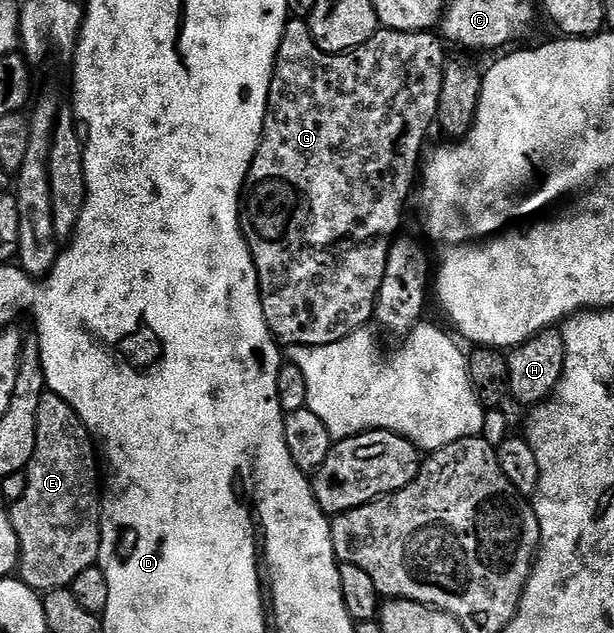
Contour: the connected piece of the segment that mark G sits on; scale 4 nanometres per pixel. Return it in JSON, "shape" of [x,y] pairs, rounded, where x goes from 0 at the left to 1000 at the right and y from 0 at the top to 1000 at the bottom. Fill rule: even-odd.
{"shape":[[[469,30],[464,47],[458,54],[458,73],[451,79],[448,109],[441,118],[428,216],[409,258],[402,286],[396,289],[389,344],[389,357],[396,362],[396,373],[402,378],[422,434],[422,469],[428,479],[432,509],[441,517],[441,526],[448,529],[450,539],[467,547],[495,543],[515,550],[555,540],[555,534],[606,510],[614,464],[627,439],[634,395],[655,362],[650,359],[656,354],[656,327],[663,322],[663,308],[668,306],[669,295],[673,303],[679,291],[679,273],[684,270],[686,248],[691,245],[689,226],[695,221],[695,207],[700,205],[702,196],[705,202],[713,185],[725,100],[721,74],[725,74],[723,65],[702,47],[648,51],[625,44],[601,66],[594,66],[586,76],[578,76],[572,82],[524,82],[513,71],[513,62],[507,57],[507,39],[498,30]]]}

